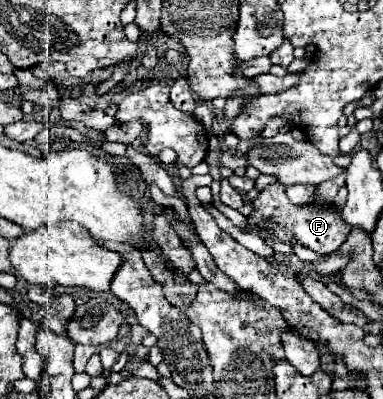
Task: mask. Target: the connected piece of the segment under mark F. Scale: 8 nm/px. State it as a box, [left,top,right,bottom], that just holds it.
[247,184,351,254]

